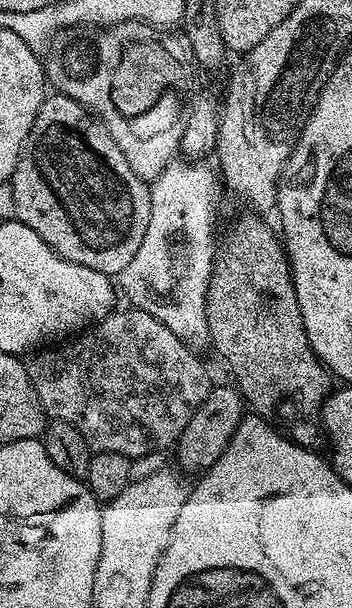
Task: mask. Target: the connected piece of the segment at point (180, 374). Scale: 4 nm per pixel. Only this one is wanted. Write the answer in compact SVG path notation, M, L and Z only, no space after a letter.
M125 307L122 313L114 311L109 316L104 317L103 320L96 322L92 327L86 328L80 335L69 339L66 345L61 345L58 349L48 349L46 348L44 351L41 351L46 351L46 353L38 352L36 355L33 355L38 355L38 357L30 356L27 361L29 378L35 387L35 395L43 407L46 418L71 423L71 427L75 427L83 435L83 439L87 439L89 448L99 453L115 451L119 455L132 459L134 457L142 457L152 453L165 453L172 450L181 437L181 432L187 427L187 423L191 423L191 415L195 415L195 411L199 411L203 399L207 399L211 388L209 373L205 370L204 363L197 358L200 356L181 342L159 319L153 318L139 308Z

